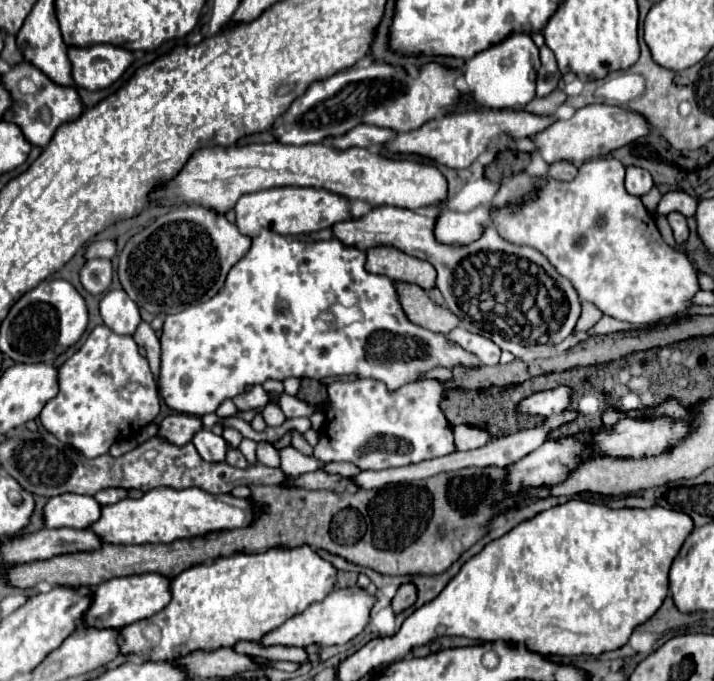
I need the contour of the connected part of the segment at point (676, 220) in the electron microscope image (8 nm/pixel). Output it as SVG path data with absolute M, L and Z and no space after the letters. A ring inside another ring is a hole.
M669 213L667 215L667 219L669 219L669 225L671 225L671 229L673 229L673 237L675 237L675 243L679 245L679 247L683 247L685 243L687 243L687 239L689 239L689 225L687 225L687 219L681 215L681 213Z

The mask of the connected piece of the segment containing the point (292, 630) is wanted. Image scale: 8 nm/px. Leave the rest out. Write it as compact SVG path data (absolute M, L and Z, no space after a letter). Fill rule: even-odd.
M357 585L347 587L347 589L337 589L337 591L329 593L323 601L309 605L303 613L285 621L279 629L273 629L271 633L267 633L261 639L261 643L263 645L295 645L295 647L307 647L311 643L345 645L365 629L375 601L377 599L375 599L373 591L361 589Z

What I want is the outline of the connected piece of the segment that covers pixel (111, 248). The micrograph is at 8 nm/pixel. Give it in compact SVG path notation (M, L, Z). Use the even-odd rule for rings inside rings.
M93 241L87 245L87 251L85 251L85 259L97 259L97 257L105 257L105 259L111 259L113 255L117 253L117 245L115 241Z

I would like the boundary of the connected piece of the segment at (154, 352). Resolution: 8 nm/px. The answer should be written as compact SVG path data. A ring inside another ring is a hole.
M141 321L139 327L135 329L133 339L135 339L137 345L143 345L143 347L145 347L145 351L147 351L147 361L149 361L149 365L151 365L153 375L157 377L157 375L159 375L159 351L161 351L161 347L159 347L159 339L155 337L155 331L151 329L149 323Z

